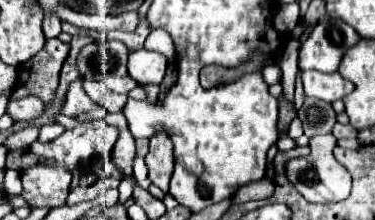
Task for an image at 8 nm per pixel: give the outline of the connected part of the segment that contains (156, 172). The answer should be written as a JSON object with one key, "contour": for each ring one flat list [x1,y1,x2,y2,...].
{"contour":[[165,130,157,132,151,138,149,154,145,156,145,164,149,168,151,182,167,192,169,178,173,172,173,142]]}

